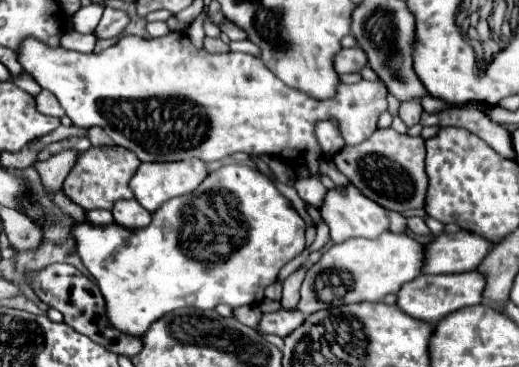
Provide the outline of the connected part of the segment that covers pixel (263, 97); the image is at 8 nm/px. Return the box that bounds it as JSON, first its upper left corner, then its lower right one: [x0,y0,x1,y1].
[18,31,386,207]

